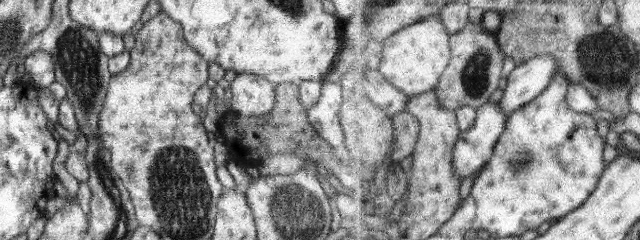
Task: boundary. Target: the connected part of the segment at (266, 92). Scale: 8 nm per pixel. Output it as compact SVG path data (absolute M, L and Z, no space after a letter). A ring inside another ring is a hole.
M239 73L228 85L231 110L241 116L262 116L275 105L274 84L260 76Z

